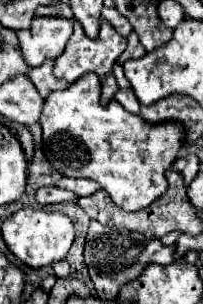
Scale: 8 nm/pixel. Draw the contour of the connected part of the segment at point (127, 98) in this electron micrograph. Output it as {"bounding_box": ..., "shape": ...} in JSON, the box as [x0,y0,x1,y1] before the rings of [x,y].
{"bounding_box":[115,89,139,113],"shape":[[[119,89],[117,93],[115,93],[115,101],[119,101],[129,113],[139,113],[139,101],[135,99],[135,93],[131,91],[131,89]]]}

